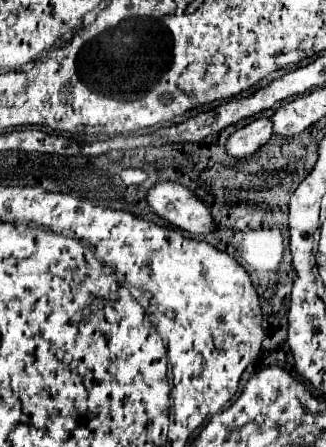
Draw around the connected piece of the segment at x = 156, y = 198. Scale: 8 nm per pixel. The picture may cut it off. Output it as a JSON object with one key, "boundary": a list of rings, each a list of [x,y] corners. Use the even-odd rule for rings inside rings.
{"boundary":[[[176,181],[154,183],[144,197],[144,203],[166,223],[188,231],[190,235],[206,235],[216,229],[208,207],[184,185]]]}

